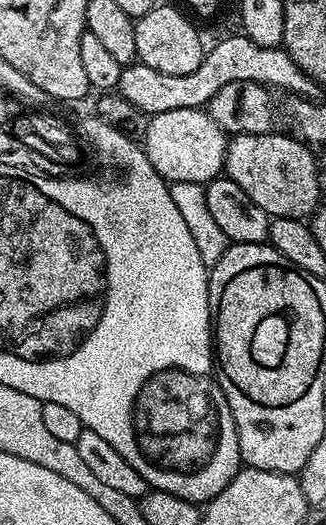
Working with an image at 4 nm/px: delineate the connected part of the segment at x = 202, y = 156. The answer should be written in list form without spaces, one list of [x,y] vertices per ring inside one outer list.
[[[174,108],[174,112],[153,114],[147,119],[142,145],[150,164],[154,164],[164,181],[199,182],[207,184],[213,178],[221,177],[224,157],[228,151],[229,135],[214,124],[207,109]]]

